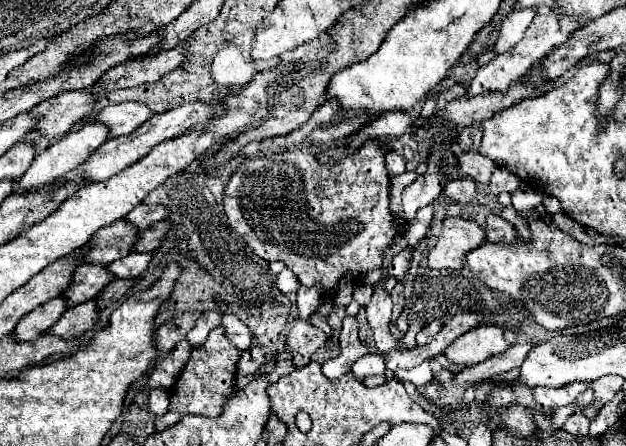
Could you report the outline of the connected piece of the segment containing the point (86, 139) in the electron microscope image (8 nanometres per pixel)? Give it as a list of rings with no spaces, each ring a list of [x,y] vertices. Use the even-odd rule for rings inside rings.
[[[88,121],[84,123],[78,131],[70,131],[66,135],[62,135],[62,139],[54,141],[52,145],[48,145],[42,153],[36,155],[34,163],[30,165],[30,169],[22,175],[22,179],[18,181],[18,187],[16,191],[18,193],[26,193],[26,191],[34,191],[34,189],[40,189],[48,183],[54,183],[58,181],[58,177],[66,175],[68,171],[76,169],[80,163],[84,163],[92,153],[94,149],[98,149],[98,145],[102,145],[104,141],[108,139],[108,129],[106,125],[98,125],[96,121]]]

